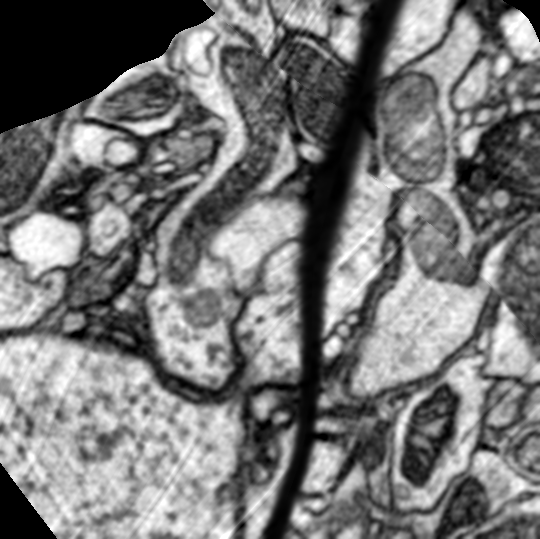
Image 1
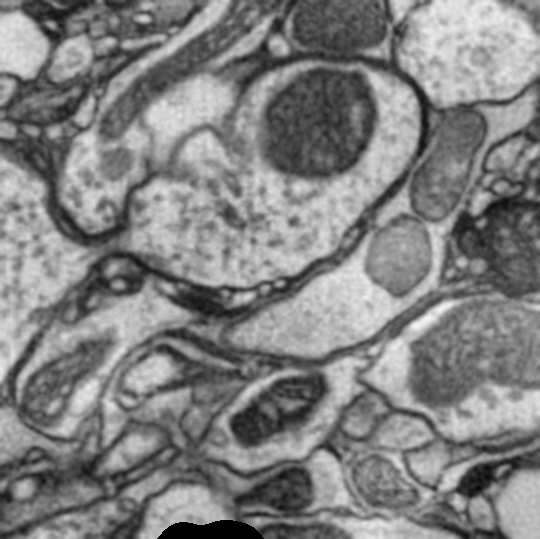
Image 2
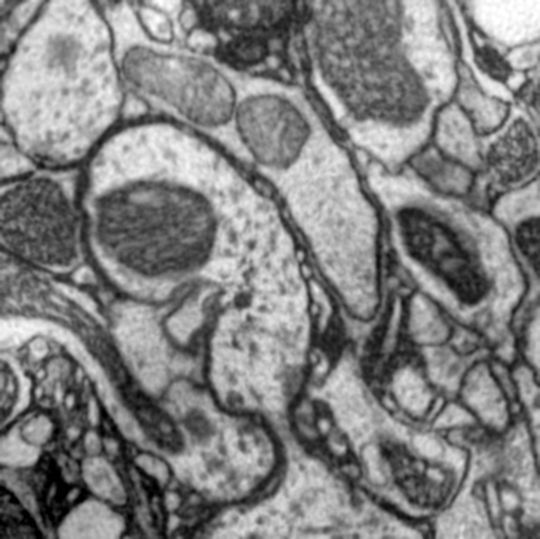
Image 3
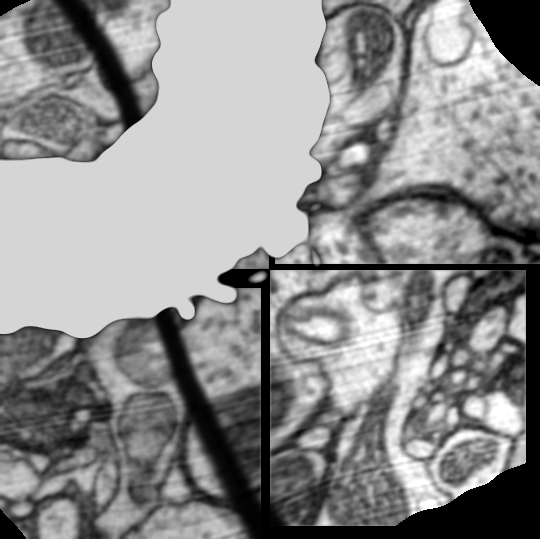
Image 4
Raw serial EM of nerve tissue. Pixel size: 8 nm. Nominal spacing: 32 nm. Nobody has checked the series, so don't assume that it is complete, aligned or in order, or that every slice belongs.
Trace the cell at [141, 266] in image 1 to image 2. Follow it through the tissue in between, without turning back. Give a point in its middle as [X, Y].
[83, 116]

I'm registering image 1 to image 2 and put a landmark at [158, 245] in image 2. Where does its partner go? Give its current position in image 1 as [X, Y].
[285, 360]

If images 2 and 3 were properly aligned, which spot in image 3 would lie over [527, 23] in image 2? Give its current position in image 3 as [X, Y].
[39, 24]

